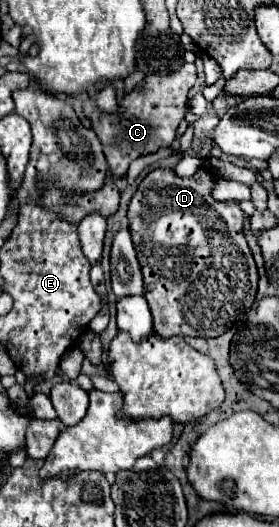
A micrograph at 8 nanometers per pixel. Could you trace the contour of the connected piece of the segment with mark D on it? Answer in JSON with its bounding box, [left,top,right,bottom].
[130,168,258,338]

